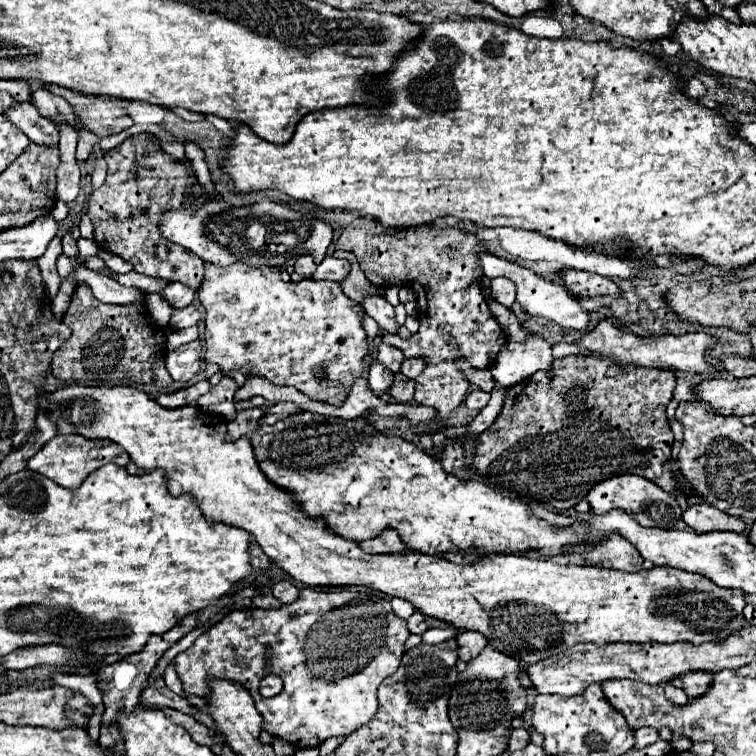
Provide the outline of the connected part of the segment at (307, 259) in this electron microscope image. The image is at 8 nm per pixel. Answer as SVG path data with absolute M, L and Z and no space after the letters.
M297 256L295 258L295 264L293 264L293 268L295 268L295 272L297 274L301 274L301 276L311 276L313 274L313 270L315 270L315 262L313 262L313 258L311 256Z

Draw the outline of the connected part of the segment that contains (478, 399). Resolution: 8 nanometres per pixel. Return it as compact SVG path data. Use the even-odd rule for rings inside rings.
M473 390L465 398L465 404L471 410L481 410L487 406L487 402L489 402L489 392L483 392L483 390Z

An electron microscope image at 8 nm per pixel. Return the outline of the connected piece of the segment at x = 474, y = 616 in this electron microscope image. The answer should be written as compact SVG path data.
M71 384L71 386L63 386L59 390L55 390L47 402L47 410L51 412L51 418L55 420L57 424L57 430L59 434L81 434L85 438L107 438L107 440L113 440L117 442L119 446L125 448L125 452L131 456L131 460L143 468L143 470L153 470L153 468L161 468L167 472L167 488L173 496L179 496L179 494L193 494L197 500L199 500L199 506L201 506L201 512L203 516L209 520L209 522L223 522L223 524L229 524L229 526L237 526L237 528L243 528L247 530L255 542L261 546L261 550L281 568L285 570L289 576L293 576L295 580L303 582L305 586L367 586L367 588L373 588L373 590L379 590L387 596L399 596L399 598L405 598L409 600L419 612L427 614L427 616L433 616L433 618L439 618L439 620L445 620L461 630L475 630L475 632L481 632L491 648L507 654L507 656L513 656L515 660L519 662L525 662L525 664L535 664L539 660L545 660L549 656L555 656L579 642L593 642L593 644L609 644L609 642L637 642L637 644L643 644L643 642L665 642L665 644L671 644L671 642L691 642L691 644L703 644L703 642L721 642L725 638L729 638L733 632L739 632L743 628L743 606L745 606L745 594L741 590L727 590L727 588L717 588L717 584L713 584L709 578L705 576L697 576L697 574L691 574L691 572L685 572L685 570L673 570L669 566L655 566L651 570L641 570L641 572L617 572L617 570L609 570L609 568L601 568L601 566L573 566L573 564L555 564L551 560L545 560L545 558L537 558L537 560L531 560L531 558L525 558L525 556L517 556L517 554L483 554L477 558L477 562L473 564L453 564L449 560L445 560L443 556L437 556L437 554L423 554L423 552L413 552L413 550L405 550L401 554L365 554L357 542L353 540L347 540L339 534L335 534L327 524L325 520L321 518L311 518L311 516L305 516L301 504L297 502L295 494L293 492L287 492L283 488L275 488L273 482L267 480L267 476L261 472L261 468L257 466L257 460L255 460L255 454L253 454L253 448L251 448L251 442L241 436L239 440L233 440L233 442L225 442L225 432L227 432L227 426L225 426L225 420L221 418L205 418L203 412L195 412L193 406L181 406L181 408L163 408L159 406L151 396L147 396L145 392L137 390L135 386L79 386L79 384Z

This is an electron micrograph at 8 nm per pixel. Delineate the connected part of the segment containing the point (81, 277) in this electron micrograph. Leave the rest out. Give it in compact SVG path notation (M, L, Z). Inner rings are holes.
M83 264L79 268L75 268L75 280L77 284L87 284L95 298L107 304L135 304L137 300L143 300L143 294L139 288L127 288L121 286L117 280L109 278L109 276L101 276L89 268L85 268Z

